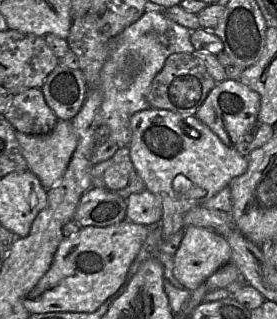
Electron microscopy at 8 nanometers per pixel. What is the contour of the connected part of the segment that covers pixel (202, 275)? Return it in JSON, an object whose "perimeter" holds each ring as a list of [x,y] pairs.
{"perimeter":[[[188,226],[174,256],[174,277],[192,291],[230,262],[231,248],[226,238],[212,230]]]}

